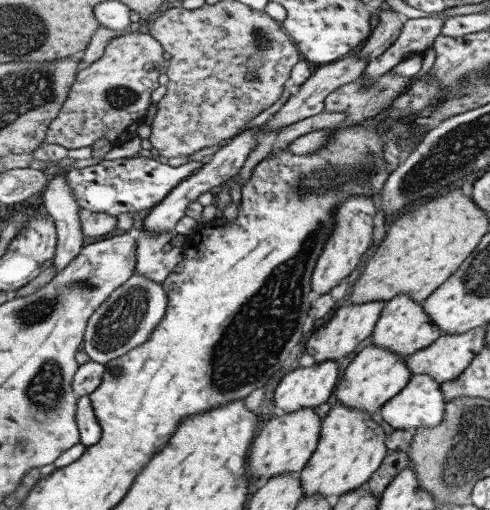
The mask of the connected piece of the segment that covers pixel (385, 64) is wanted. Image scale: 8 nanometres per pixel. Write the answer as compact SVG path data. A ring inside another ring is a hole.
M429 16L416 19L403 19L399 35L395 41L375 59L367 62L362 73L361 87L367 87L375 79L379 79L383 72L393 69L399 63L402 55L411 50L425 51L437 34L445 18Z

